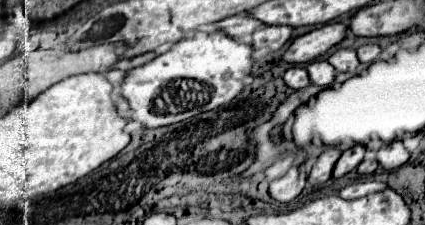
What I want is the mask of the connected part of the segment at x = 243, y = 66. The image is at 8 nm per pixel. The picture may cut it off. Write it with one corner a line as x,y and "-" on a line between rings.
221,31
211,35
195,33
177,41
167,53
125,73
121,95
129,103
131,119
139,121
147,129
157,129
187,121
203,111
211,111
233,101
241,93
243,79
251,71
251,53
253,49
249,45
241,45

